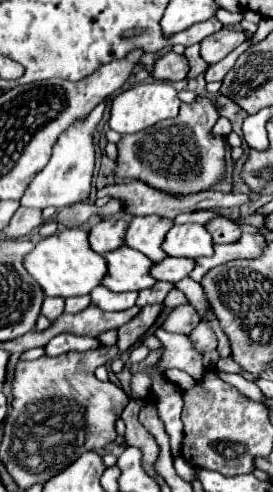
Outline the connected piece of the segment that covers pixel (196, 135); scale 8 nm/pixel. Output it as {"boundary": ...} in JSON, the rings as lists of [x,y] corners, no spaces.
{"boundary":[[[198,97],[192,105],[182,103],[178,117],[160,121],[136,135],[124,135],[118,143],[116,175],[122,179],[140,179],[174,195],[200,193],[212,187],[224,175],[224,141],[212,135],[218,117],[214,103],[206,97]]]}

